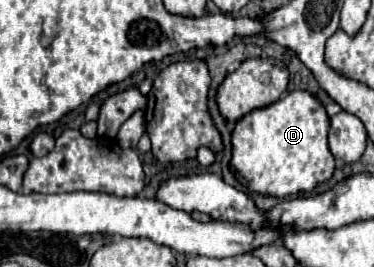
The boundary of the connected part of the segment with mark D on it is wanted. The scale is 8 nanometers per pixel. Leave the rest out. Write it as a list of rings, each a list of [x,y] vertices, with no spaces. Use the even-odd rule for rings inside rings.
[[[293,90],[285,98],[277,100],[267,108],[257,108],[243,116],[233,130],[231,136],[231,168],[247,182],[251,192],[275,198],[295,196],[299,192],[311,192],[319,184],[327,182],[333,176],[335,160],[327,146],[327,132],[329,132],[329,116],[323,104],[305,90]]]

